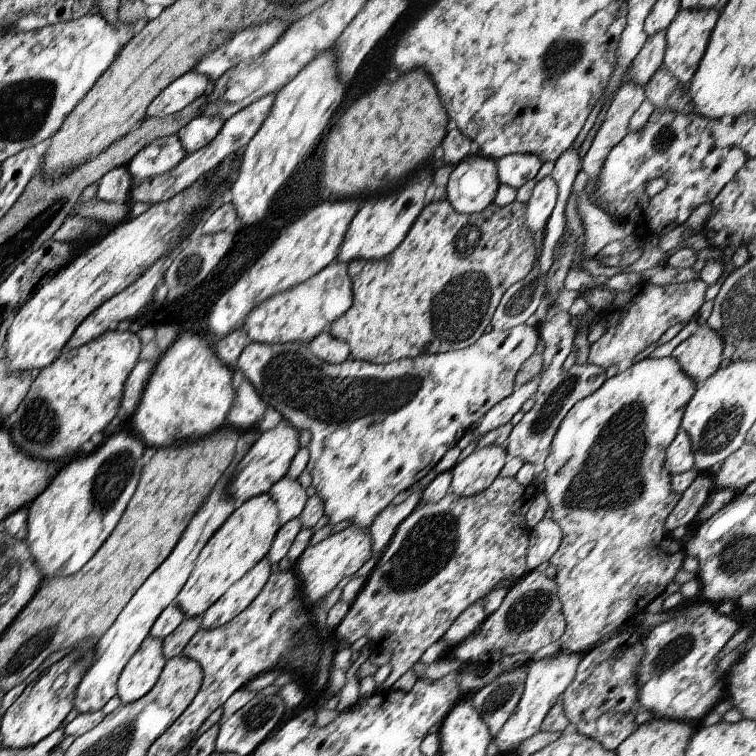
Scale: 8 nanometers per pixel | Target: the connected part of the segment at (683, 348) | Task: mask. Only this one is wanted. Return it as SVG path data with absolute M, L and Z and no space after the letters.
M704 324L678 344L671 355L679 362L682 370L700 386L719 369L724 346L725 342L718 333Z

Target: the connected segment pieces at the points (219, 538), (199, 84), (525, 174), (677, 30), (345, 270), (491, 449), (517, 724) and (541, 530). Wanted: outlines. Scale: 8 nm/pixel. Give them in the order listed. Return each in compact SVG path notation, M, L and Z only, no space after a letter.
M269 492L249 498L237 507L204 545L196 559L192 574L174 600L185 614L185 618L203 615L233 582L242 578L242 575L258 564L261 558L266 557L280 527L279 508Z
M188 71L169 84L147 108L147 116L162 118L166 115L177 113L208 93L212 80L206 75L196 71Z
M510 153L509 155L503 156L497 162L497 175L499 181L502 184L513 186L516 190L520 186L524 186L528 180L532 180L538 174L543 162L537 154L532 153Z
M680 9L668 25L663 66L683 84L690 82L695 70L699 67L719 14L718 9Z
M338 259L325 266L304 282L283 290L262 301L247 314L244 329L254 342L280 344L298 341L309 342L340 318L353 303L353 282L349 264Z
M504 445L475 448L451 468L453 479L450 491L470 496L486 490L496 480L507 460L509 454Z
M560 652L557 655L540 659L539 661L531 661L527 664L527 679L524 681L524 690L521 699L518 701L514 712L510 718L504 723L500 729L495 744L502 753L514 753L516 747L533 734L541 730L541 724L544 717L561 694L572 684L579 662L586 656L584 653L566 653Z
M544 517L530 529L526 553L528 571L538 568L542 562L548 562L554 552L560 548L562 537L562 529L552 517Z

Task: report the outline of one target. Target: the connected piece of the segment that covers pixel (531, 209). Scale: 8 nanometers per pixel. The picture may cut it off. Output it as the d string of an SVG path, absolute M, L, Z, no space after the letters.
M551 174L536 183L527 202L527 217L525 220L525 225L532 234L537 230L542 230L542 228L544 232L548 219L557 203L558 195L559 188Z

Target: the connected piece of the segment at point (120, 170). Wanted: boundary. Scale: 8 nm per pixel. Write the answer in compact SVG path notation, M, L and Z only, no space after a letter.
M127 165L109 170L97 182L96 198L109 203L129 203L130 191L134 184Z

